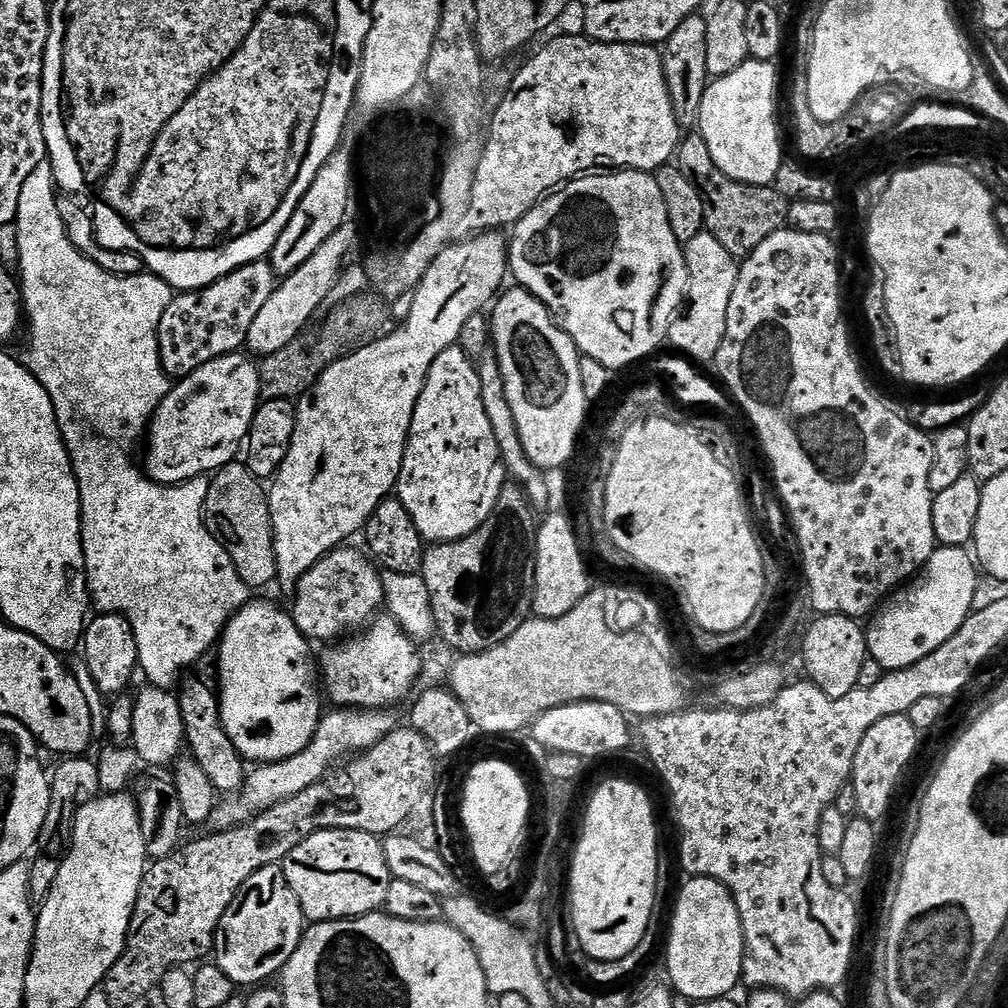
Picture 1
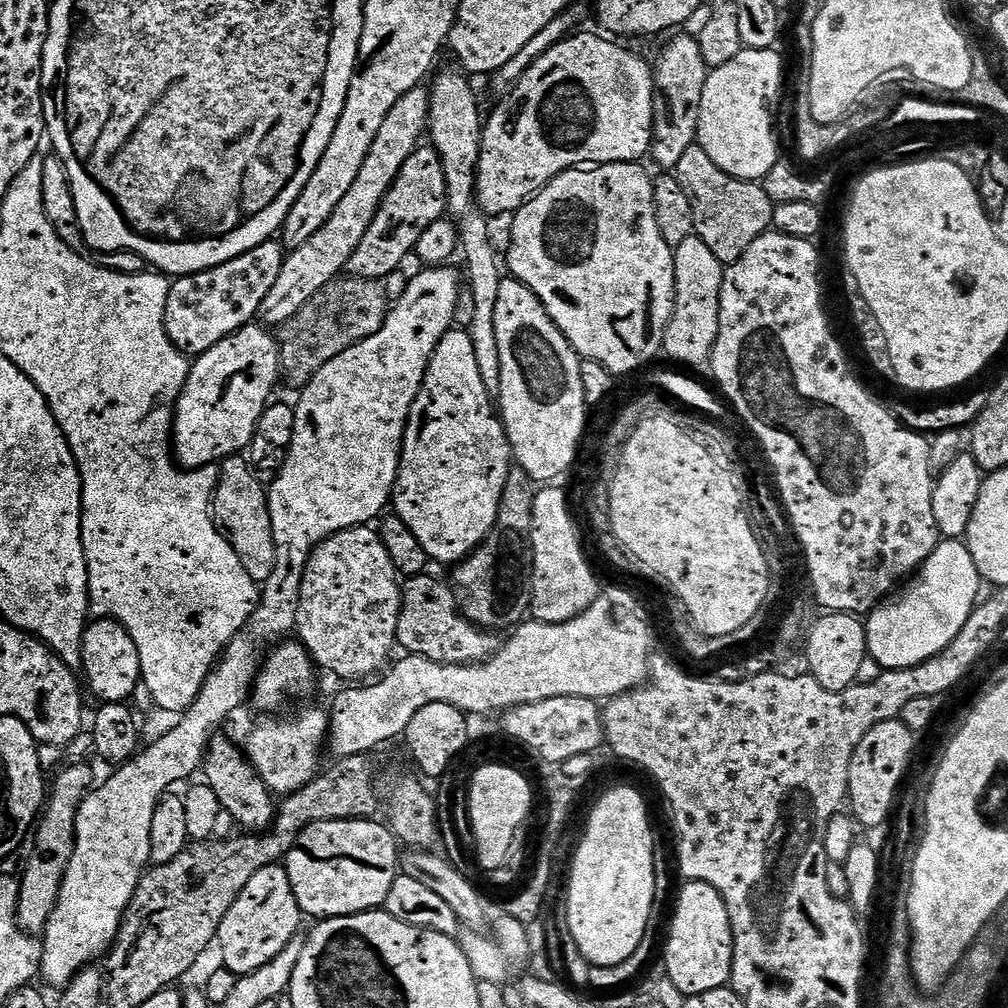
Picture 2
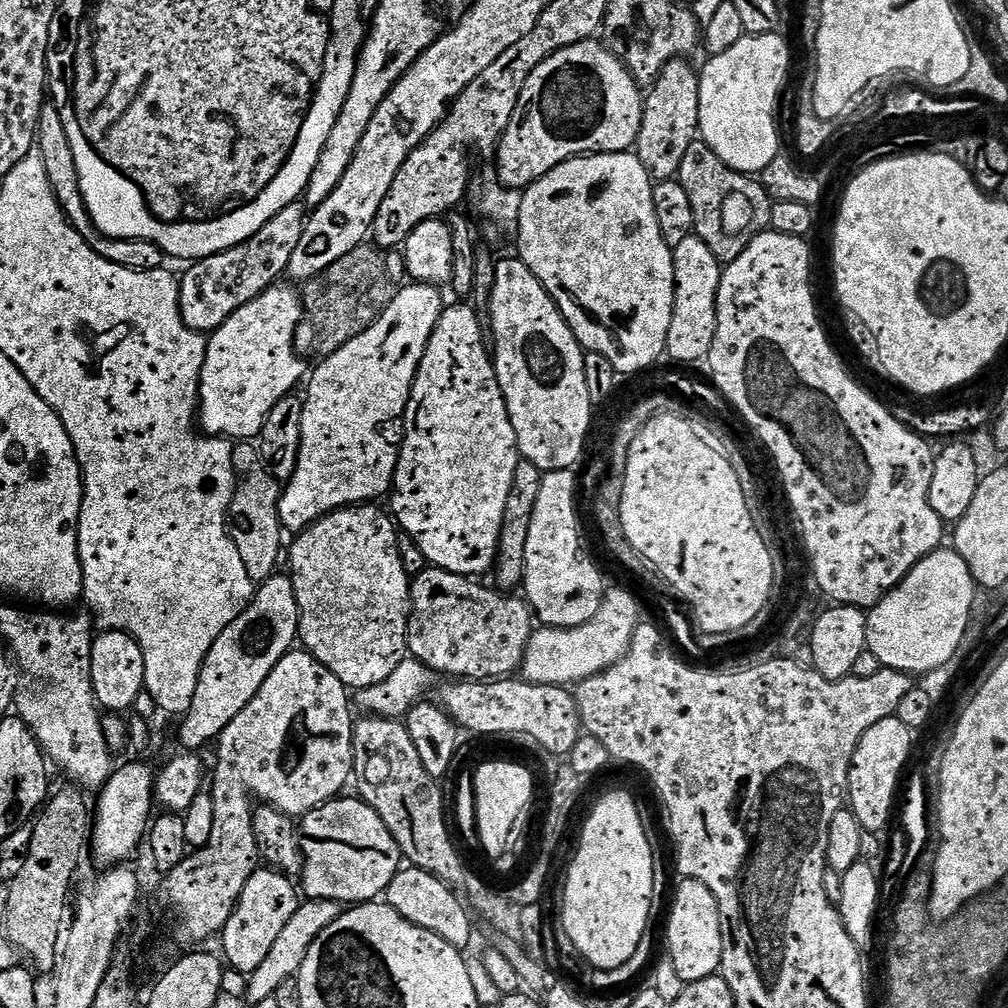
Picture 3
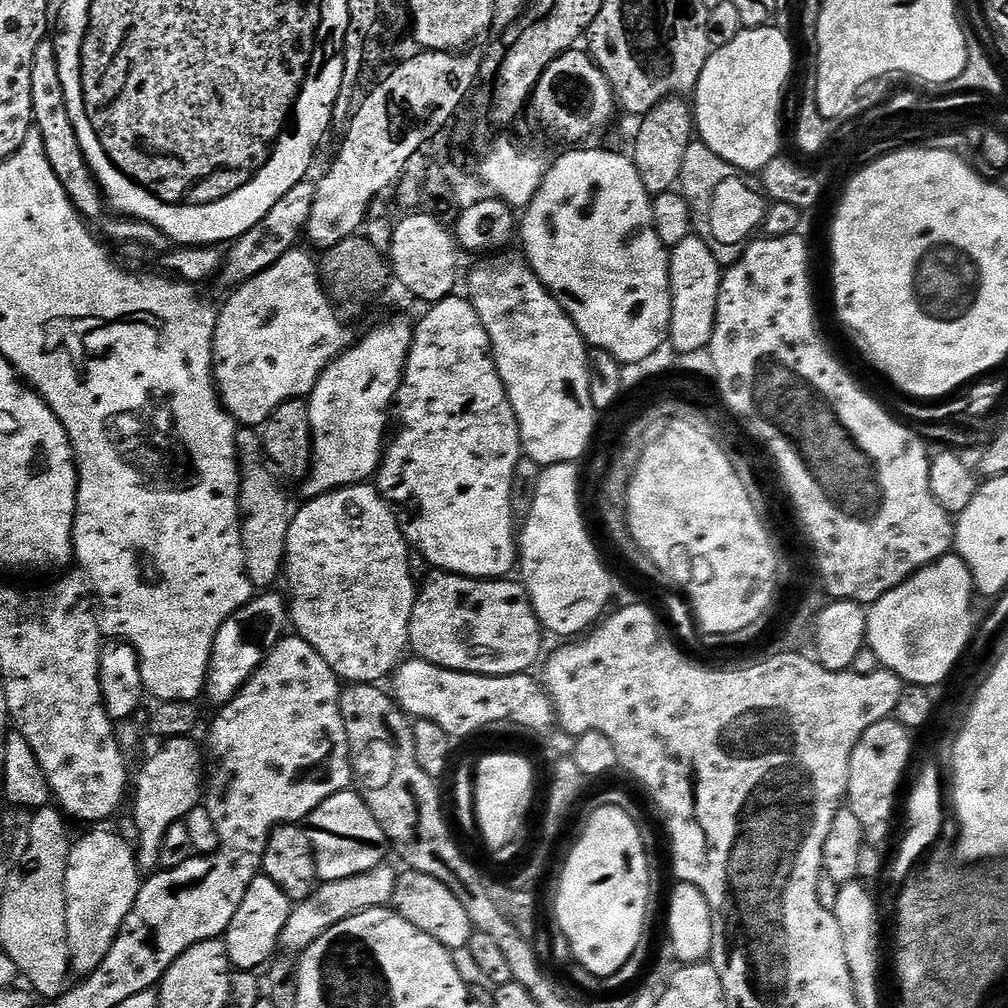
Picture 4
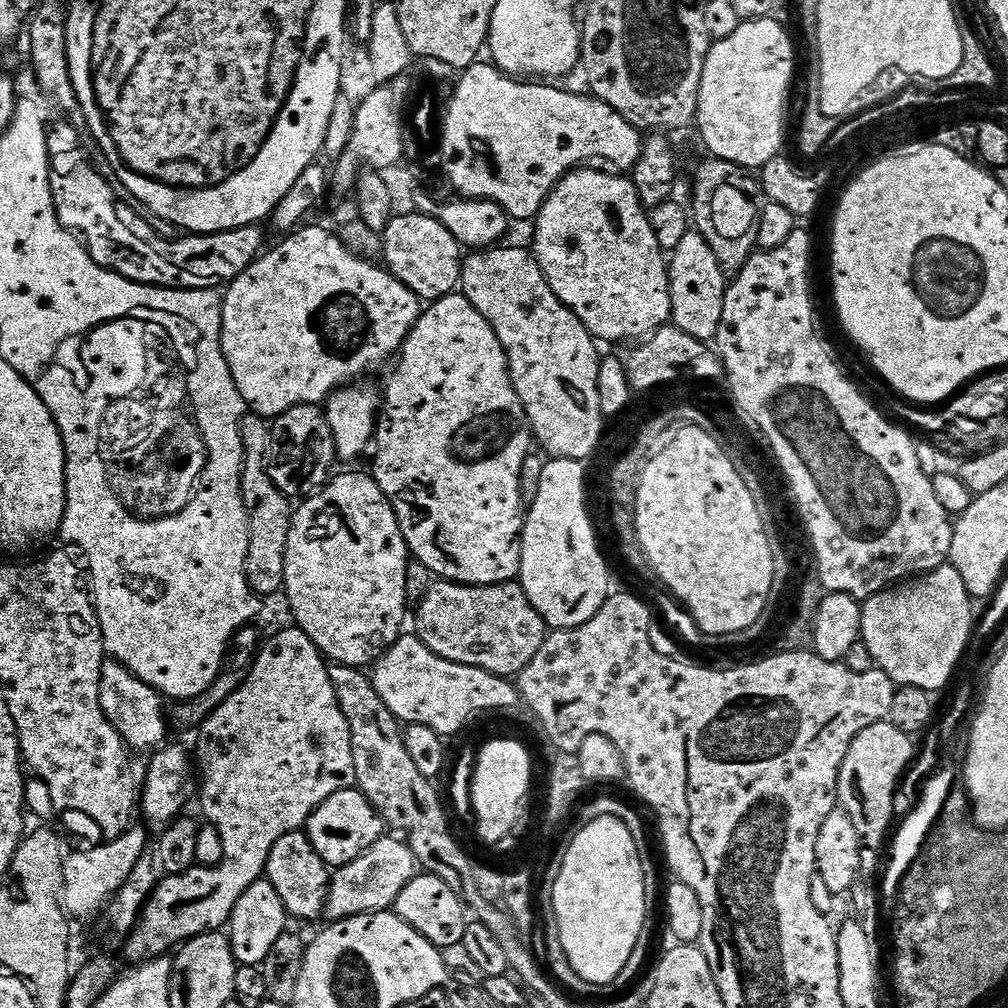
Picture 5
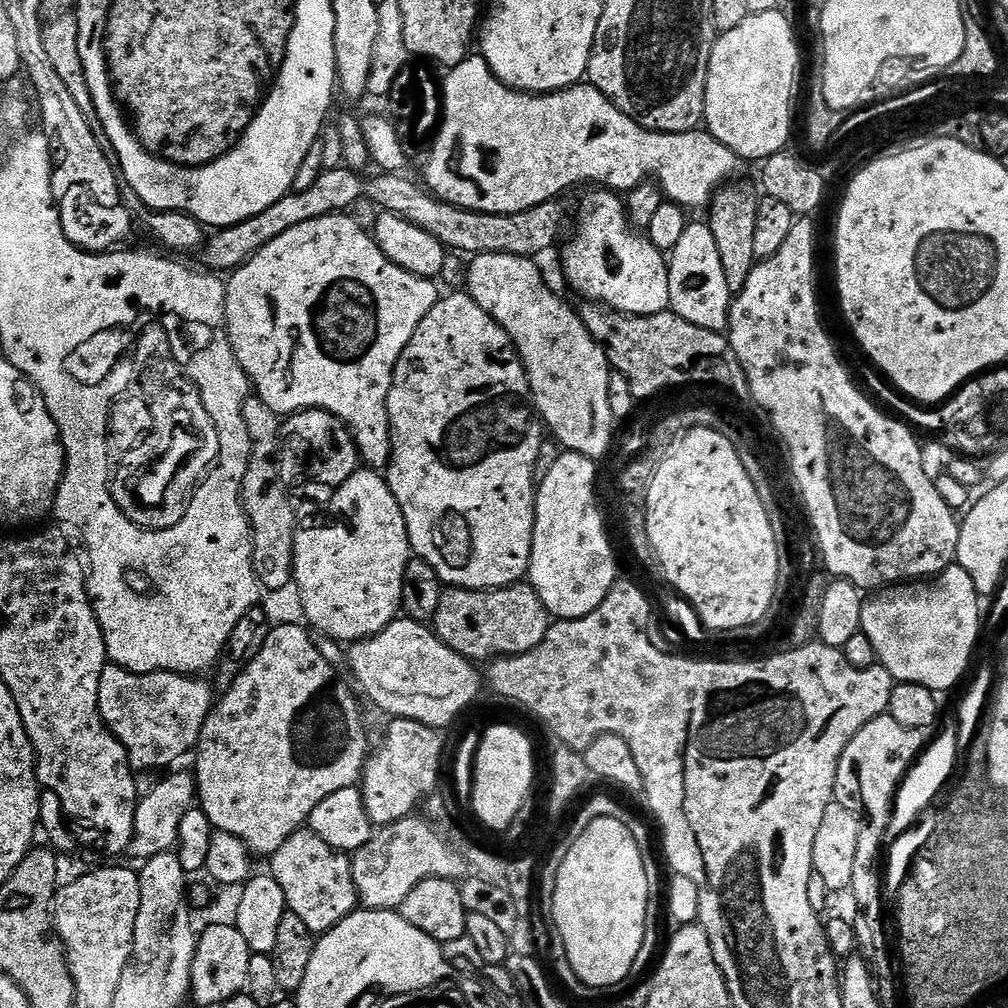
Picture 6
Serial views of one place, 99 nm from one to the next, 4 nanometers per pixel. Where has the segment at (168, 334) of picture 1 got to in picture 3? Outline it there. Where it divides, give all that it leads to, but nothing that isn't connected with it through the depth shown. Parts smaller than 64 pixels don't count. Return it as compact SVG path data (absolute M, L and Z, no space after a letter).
M300 202L291 204L286 206L286 210L278 210L278 214L274 214L274 218L270 218L270 222L266 222L266 226L262 226L262 230L258 230L258 234L254 234L246 242L225 252L189 263L188 273L179 277L180 313L184 325L195 332L211 334L222 326L222 322L226 322L234 313L242 310L242 306L254 302L254 298L258 298L267 288L273 287L279 281L276 279L287 273L288 263L298 246L298 238L302 238L305 223L305 205Z

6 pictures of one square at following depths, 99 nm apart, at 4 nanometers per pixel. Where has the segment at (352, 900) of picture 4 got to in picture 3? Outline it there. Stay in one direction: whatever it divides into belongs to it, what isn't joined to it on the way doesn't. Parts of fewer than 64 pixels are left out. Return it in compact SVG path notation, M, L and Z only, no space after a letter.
M329 900L303 901L300 908L294 910L290 922L286 922L285 928L278 934L278 938L274 942L273 948L270 949L270 954L266 954L262 966L258 966L258 970L254 970L248 976L247 1003L255 1006L258 1002L273 999L282 982L286 982L292 977L299 977L302 962L306 962L306 954L310 950L310 946L314 946L314 938L318 938L318 934L322 934L322 930L326 930L326 926L330 926L330 922L339 918L341 911L341 905Z

